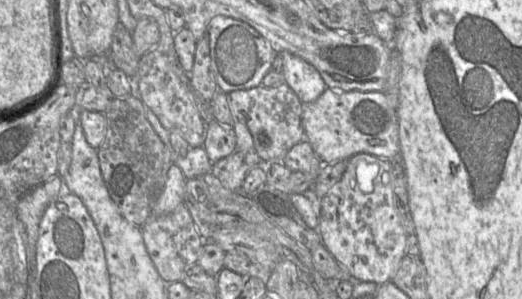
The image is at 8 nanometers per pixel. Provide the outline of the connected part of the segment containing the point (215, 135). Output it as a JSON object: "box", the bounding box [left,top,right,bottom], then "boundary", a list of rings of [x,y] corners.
{"box":[204,120,236,163],"boundary":[[[217,120],[206,125],[204,150],[212,163],[236,151],[236,136],[231,126],[224,126]]]}

